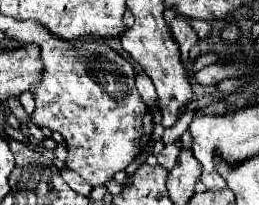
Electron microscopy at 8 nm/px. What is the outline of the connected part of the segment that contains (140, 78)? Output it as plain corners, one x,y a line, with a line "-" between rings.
141,72
141,74
135,76
135,84
137,84
137,90
139,90
143,102
145,102
147,106
153,106
153,104
157,102
157,94
155,94
155,86
153,86
151,78

